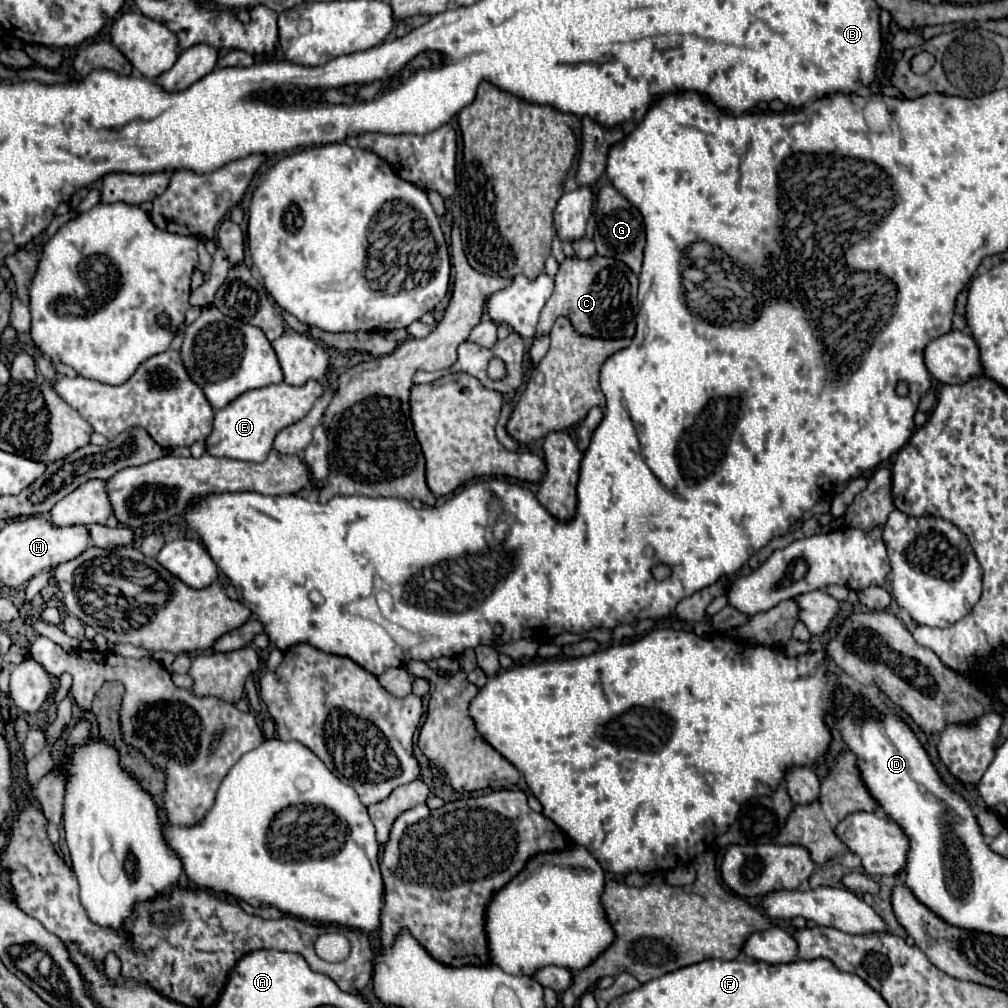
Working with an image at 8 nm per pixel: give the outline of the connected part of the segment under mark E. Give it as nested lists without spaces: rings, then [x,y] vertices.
[[[308,381],[302,387],[292,387],[286,383],[268,385],[252,389],[236,397],[226,407],[214,411],[212,431],[206,437],[206,453],[214,457],[228,457],[240,461],[264,461],[272,449],[274,437],[284,427],[300,421],[314,405],[314,399],[322,395],[322,385],[318,381]]]

